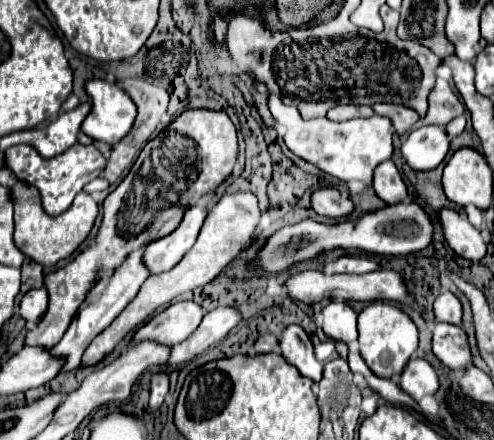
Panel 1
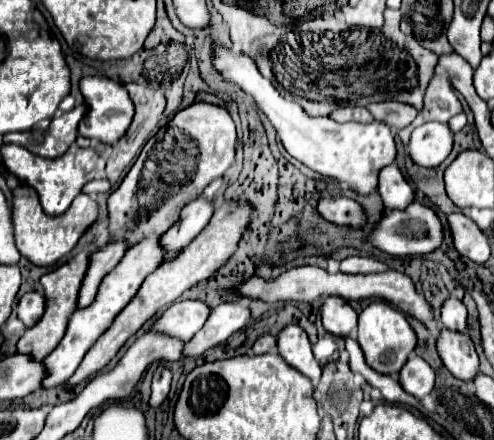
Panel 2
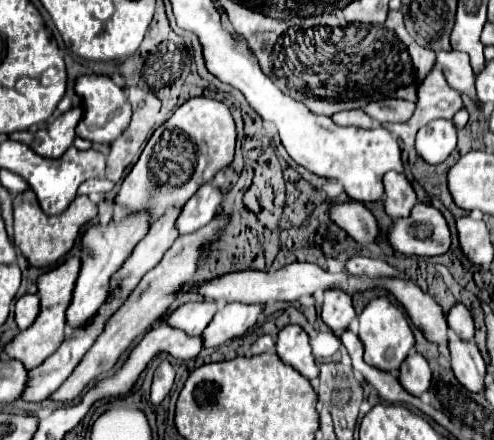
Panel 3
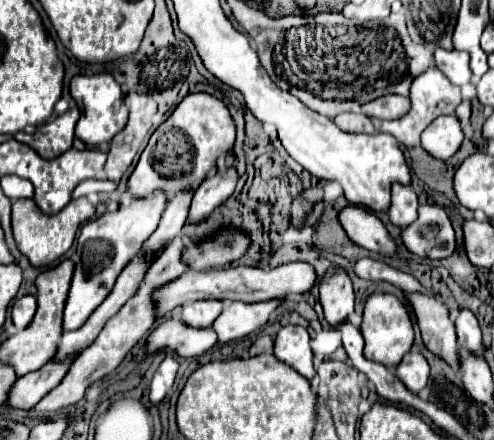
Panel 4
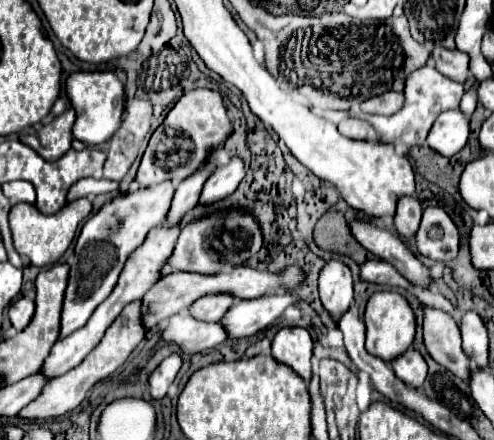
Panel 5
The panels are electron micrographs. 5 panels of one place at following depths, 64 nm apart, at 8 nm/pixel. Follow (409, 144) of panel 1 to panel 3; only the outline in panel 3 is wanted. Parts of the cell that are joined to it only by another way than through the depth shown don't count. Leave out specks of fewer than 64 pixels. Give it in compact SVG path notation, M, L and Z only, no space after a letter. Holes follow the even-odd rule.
M432 120L420 128L414 148L426 164L442 164L456 148L456 128L452 120Z

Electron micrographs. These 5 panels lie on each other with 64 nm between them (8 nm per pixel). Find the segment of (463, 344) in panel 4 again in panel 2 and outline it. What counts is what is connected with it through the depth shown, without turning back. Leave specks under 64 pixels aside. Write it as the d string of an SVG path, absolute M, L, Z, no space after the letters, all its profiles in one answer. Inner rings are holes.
M446 298L440 308L440 322L444 328L466 332L466 308L458 298Z

